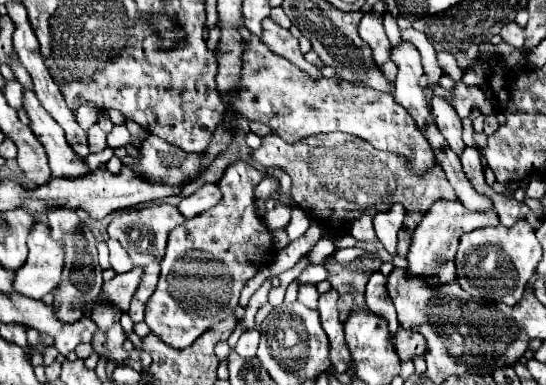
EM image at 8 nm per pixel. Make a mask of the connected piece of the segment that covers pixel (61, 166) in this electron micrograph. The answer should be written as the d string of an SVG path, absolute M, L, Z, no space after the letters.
M24 90L24 110L28 114L34 136L42 142L46 150L52 176L74 178L82 176L82 172L88 172L88 168L82 164L82 158L70 152L62 128L58 128L56 120L52 120L50 114L42 108L34 90Z

